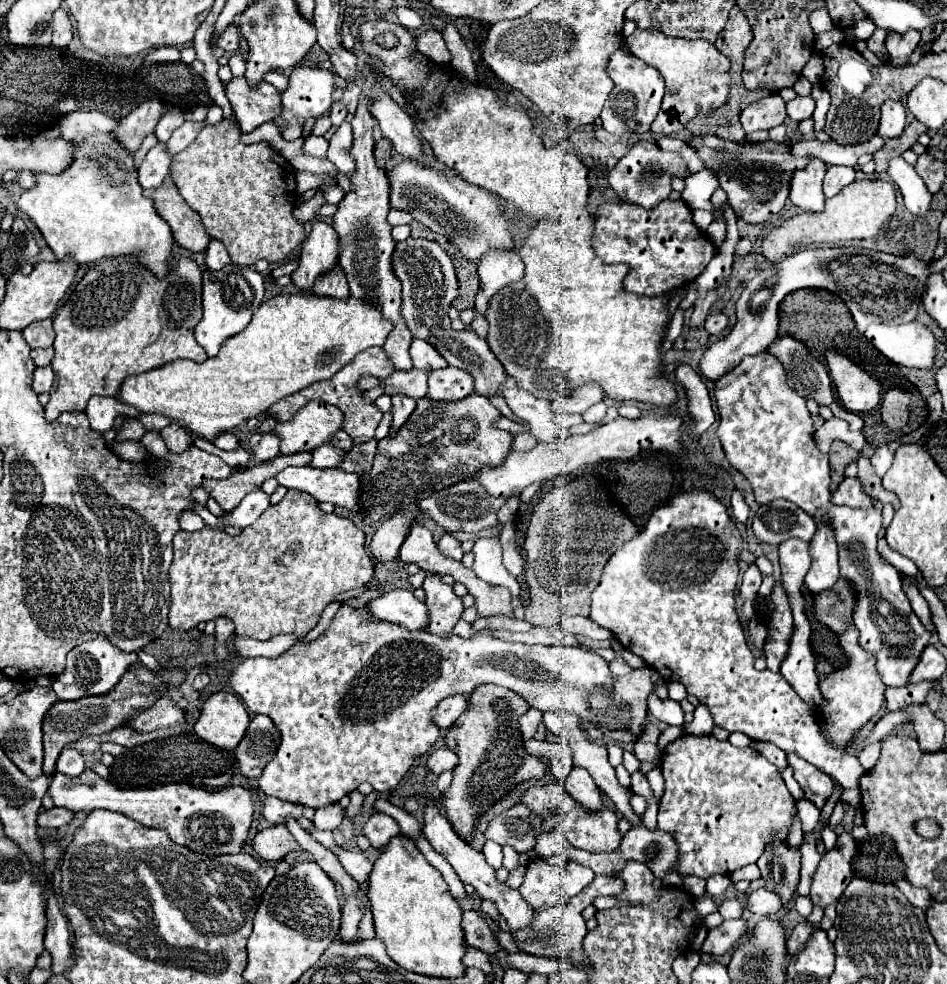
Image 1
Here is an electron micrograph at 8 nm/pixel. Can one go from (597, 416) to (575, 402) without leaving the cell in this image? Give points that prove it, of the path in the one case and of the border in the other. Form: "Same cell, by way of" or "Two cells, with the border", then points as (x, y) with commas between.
Two cells, with the border (583, 415), (591, 406), (594, 406), (595, 404), (598, 404), (599, 402), (603, 401)

